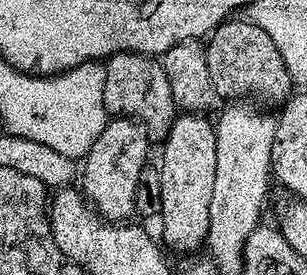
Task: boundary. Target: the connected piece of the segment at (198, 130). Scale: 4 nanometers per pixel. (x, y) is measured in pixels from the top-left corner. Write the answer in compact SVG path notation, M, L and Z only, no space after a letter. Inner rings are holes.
M192 112L175 115L166 139L160 144L160 223L165 247L174 252L194 254L206 243L208 205L212 203L212 185L216 183L215 125L206 119L205 115Z

